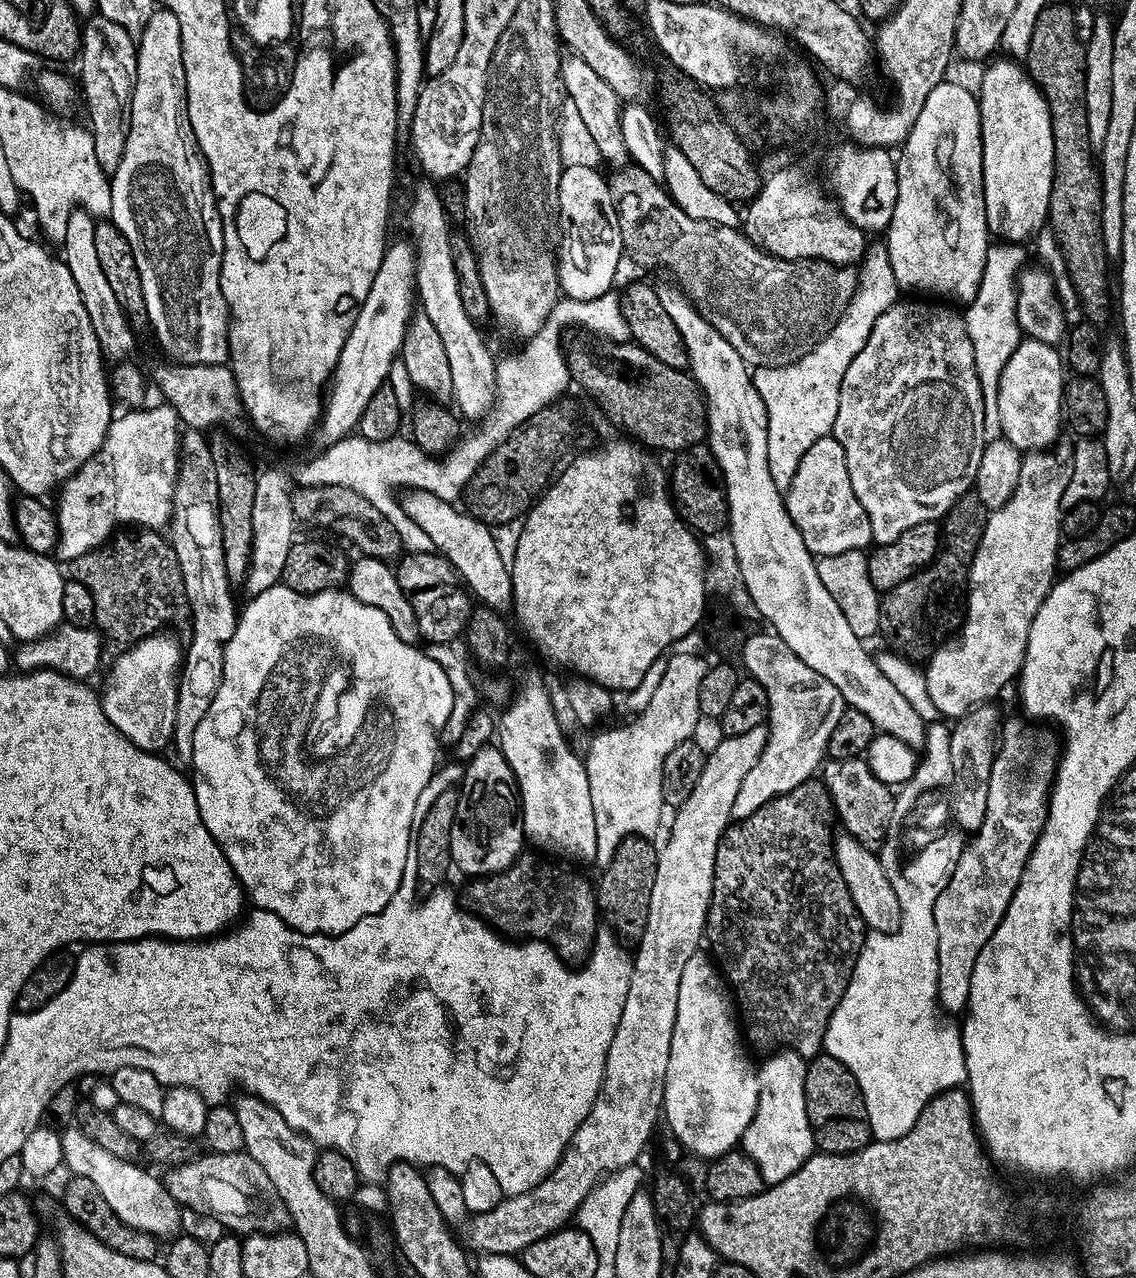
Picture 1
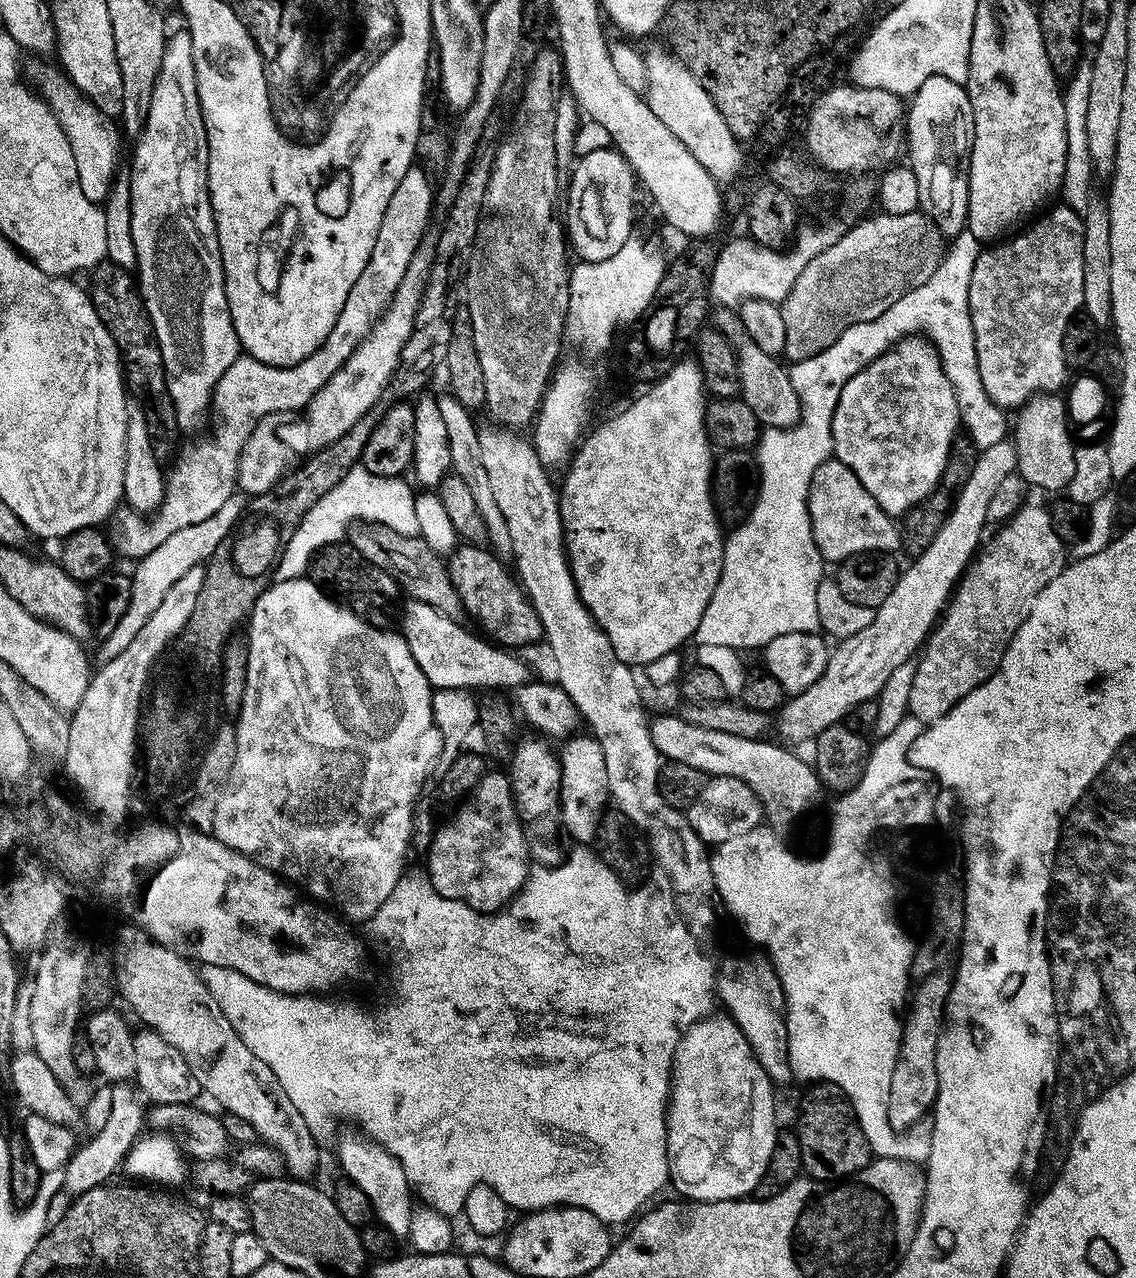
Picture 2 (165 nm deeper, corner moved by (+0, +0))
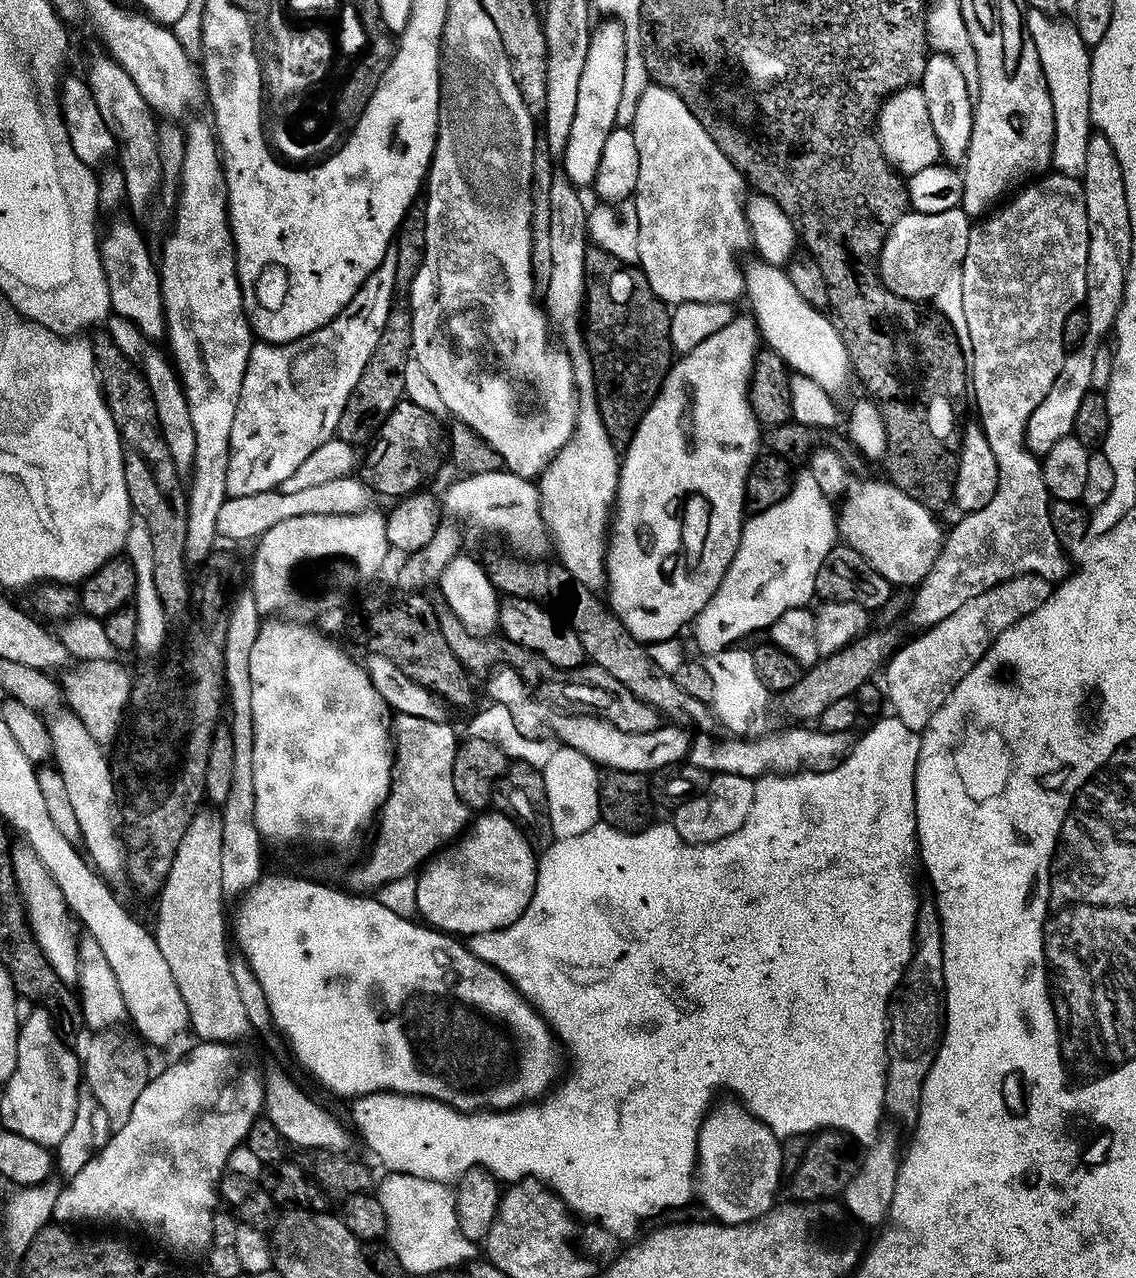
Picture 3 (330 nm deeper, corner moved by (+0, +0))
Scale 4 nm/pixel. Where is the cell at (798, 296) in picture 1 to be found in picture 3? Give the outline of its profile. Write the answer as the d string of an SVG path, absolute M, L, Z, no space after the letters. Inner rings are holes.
M960 206L942 210L938 214L905 211L899 216L884 238L878 257L880 280L894 294L917 302L931 301L938 294L942 282L959 269L966 254L970 217Z

